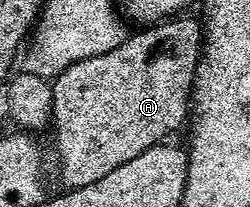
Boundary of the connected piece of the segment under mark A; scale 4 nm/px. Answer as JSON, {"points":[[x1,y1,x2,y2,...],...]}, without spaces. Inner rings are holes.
{"points":[[176,16,147,28,141,34,125,37,124,42,105,54,78,60,70,64,61,74,51,79,52,120,56,150,60,158,60,182,69,190,90,186,167,139,182,122,187,121,191,100,192,81,196,79,196,65,202,53,202,26,192,18]]}

